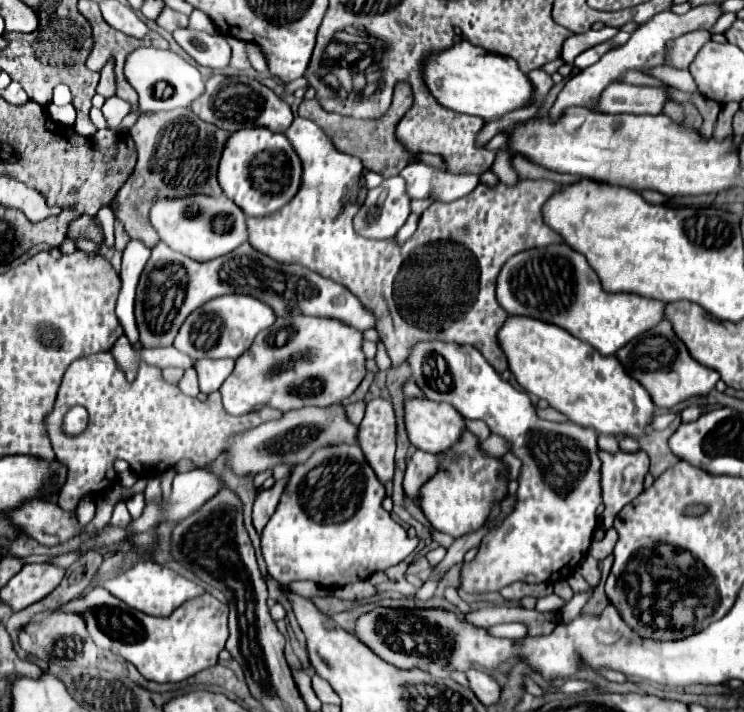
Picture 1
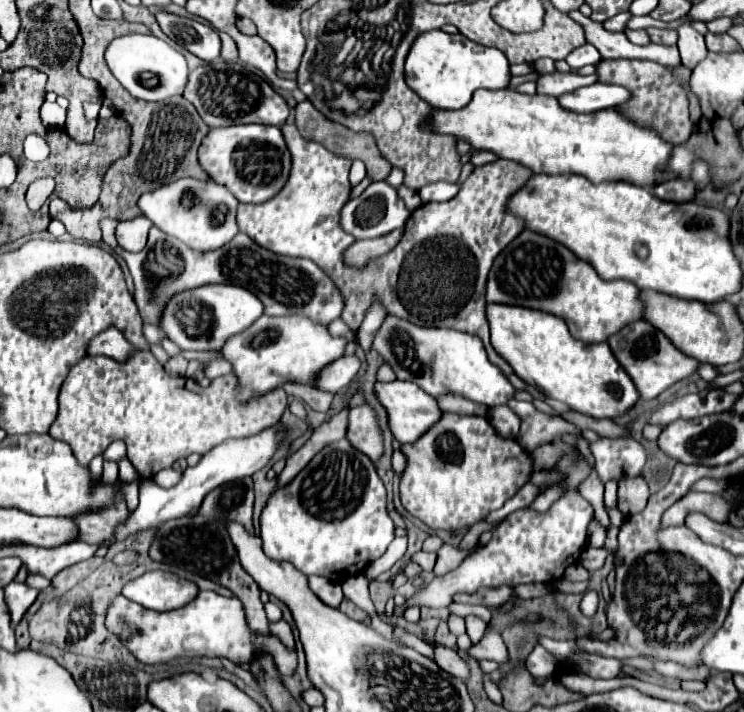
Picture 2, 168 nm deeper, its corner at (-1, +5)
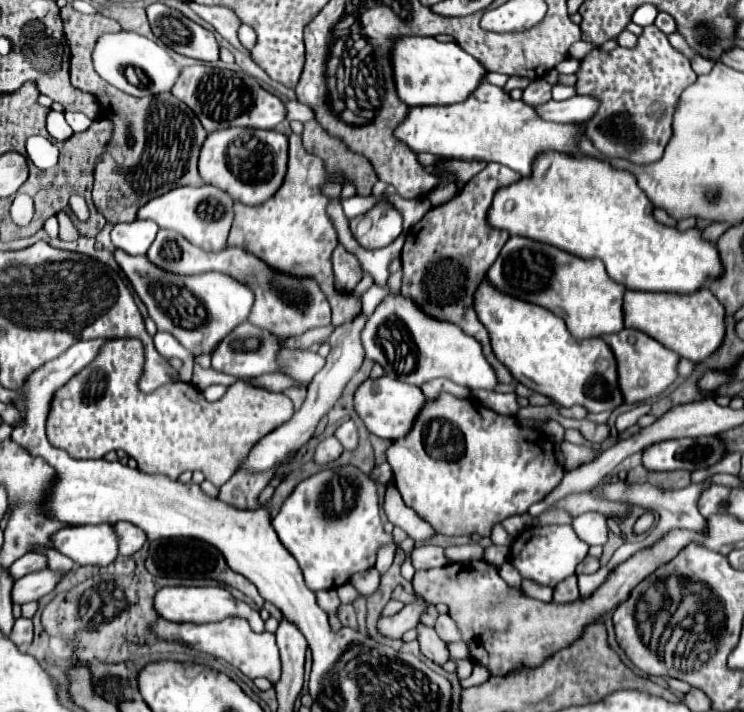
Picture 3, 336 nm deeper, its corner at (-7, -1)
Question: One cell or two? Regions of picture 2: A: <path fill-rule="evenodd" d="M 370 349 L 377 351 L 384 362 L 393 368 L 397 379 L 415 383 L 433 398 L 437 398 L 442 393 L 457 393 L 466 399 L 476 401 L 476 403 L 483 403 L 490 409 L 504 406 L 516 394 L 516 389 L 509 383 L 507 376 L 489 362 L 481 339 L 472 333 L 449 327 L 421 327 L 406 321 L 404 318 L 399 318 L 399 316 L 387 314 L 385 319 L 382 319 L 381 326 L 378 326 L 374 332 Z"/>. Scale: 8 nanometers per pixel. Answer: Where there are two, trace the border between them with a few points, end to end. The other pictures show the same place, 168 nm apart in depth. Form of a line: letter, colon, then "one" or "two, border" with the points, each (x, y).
A: one

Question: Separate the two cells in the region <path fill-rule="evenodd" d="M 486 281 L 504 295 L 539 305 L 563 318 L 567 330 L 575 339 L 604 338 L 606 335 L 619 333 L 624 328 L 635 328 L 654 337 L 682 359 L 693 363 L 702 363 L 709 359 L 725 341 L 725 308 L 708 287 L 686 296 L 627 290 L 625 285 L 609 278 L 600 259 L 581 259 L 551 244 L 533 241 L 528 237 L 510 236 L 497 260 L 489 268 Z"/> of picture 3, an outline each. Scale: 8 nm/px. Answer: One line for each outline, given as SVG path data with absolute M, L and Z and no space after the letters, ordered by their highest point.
M520 235L510 236L486 281L504 295L539 305L563 318L575 339L604 338L624 329L625 285L612 281L600 259L581 259L551 244Z
M708 287L686 296L628 290L624 296L623 312L624 328L647 333L682 359L693 363L709 359L725 341L725 308Z

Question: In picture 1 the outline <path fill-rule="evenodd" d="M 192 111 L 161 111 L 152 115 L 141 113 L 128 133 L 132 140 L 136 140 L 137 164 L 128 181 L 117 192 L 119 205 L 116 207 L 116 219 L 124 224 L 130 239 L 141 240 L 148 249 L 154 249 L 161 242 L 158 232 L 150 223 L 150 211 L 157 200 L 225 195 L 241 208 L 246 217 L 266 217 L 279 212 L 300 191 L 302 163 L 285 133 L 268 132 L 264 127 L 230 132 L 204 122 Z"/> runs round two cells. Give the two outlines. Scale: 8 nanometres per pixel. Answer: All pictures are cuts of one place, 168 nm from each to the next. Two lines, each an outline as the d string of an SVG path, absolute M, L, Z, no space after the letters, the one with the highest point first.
M192 111L141 113L128 133L132 140L136 140L137 164L128 181L117 192L116 219L124 224L130 239L141 240L148 249L154 249L161 242L150 223L150 211L157 200L185 199L195 195L223 196L218 167L231 132L204 122Z
M264 127L231 132L218 167L218 181L223 195L236 203L246 217L266 217L279 212L300 191L302 175L301 160L285 133L268 132Z

